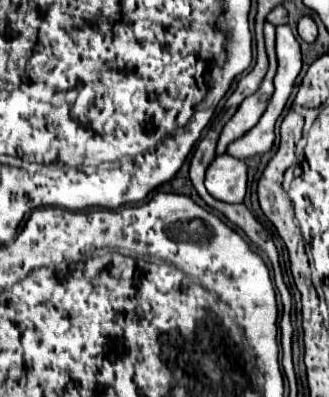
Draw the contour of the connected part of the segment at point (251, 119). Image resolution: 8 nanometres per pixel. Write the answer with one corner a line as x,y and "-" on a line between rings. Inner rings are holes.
268,21
264,23
264,37
266,37
266,51
268,51
268,59
270,59
268,73
266,73
260,89
252,97
248,97
246,103
242,103
238,107
236,115
224,125
222,135
218,139
218,147
216,147
218,155
222,155
232,141
236,141
242,135
246,135
246,131
250,131
258,123
258,119
266,111
268,101
270,101
270,97
274,93
272,79
276,75
276,51
274,51
274,45
276,45
276,27
272,23
268,23

